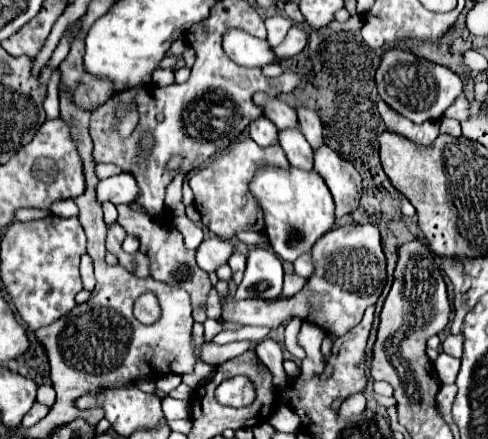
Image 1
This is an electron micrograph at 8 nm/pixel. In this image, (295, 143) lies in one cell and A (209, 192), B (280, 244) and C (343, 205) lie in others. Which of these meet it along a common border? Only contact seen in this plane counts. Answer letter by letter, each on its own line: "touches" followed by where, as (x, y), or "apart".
A: touches (284, 153)
B: touches (300, 167)
C: touches (313, 159)

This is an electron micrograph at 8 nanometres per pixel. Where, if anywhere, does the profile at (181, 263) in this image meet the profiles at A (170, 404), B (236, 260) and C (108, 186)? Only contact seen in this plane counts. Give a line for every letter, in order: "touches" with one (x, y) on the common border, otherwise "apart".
A: apart
B: apart
C: touches (123, 203)

